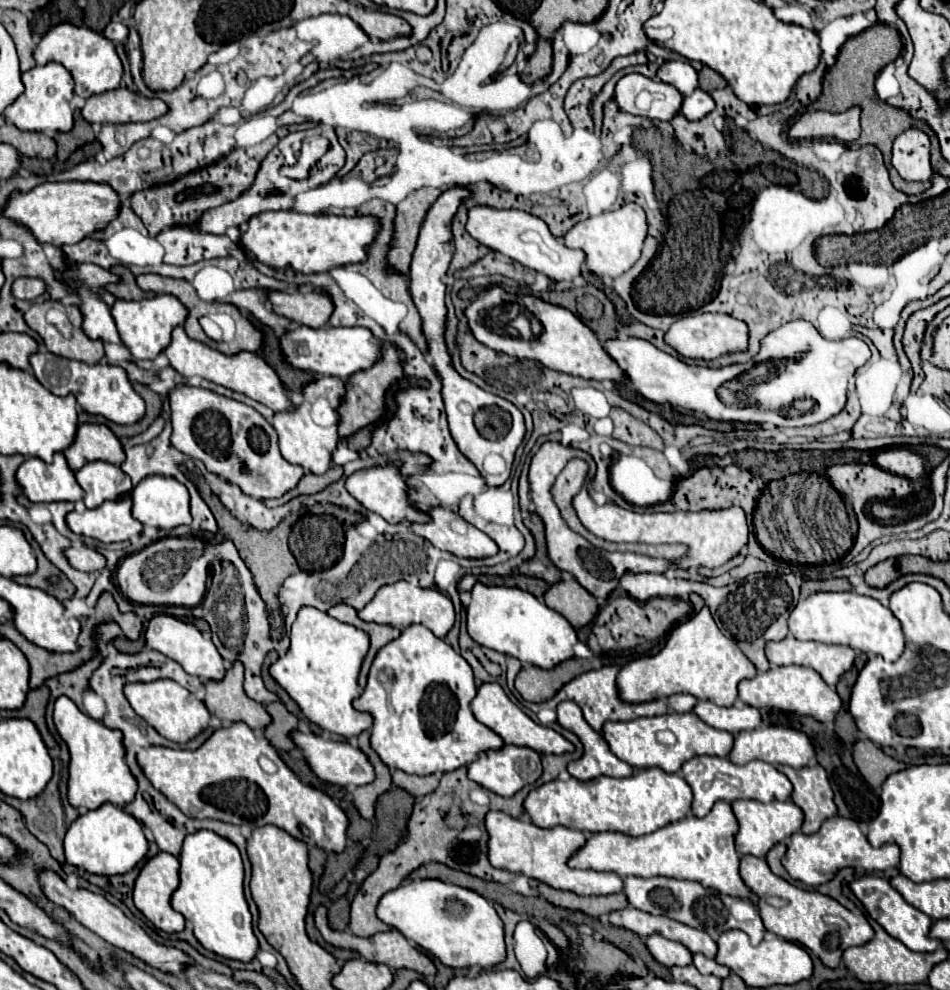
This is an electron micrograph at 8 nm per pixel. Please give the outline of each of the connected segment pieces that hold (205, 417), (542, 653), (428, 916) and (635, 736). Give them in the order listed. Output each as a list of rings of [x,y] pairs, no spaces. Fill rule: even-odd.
[[[179,384],[169,392],[169,404],[173,416],[173,446],[187,456],[199,458],[209,472],[239,486],[245,494],[259,500],[279,498],[297,486],[303,476],[301,466],[283,460],[273,426],[251,406],[187,384]]]
[[[477,582],[471,590],[467,632],[477,644],[515,656],[521,664],[539,668],[553,668],[563,660],[569,660],[573,656],[573,644],[577,642],[573,626],[559,612],[539,602],[533,594],[519,588],[485,586],[481,582]]]
[[[431,878],[407,882],[405,886],[399,886],[381,898],[377,904],[377,918],[399,930],[407,940],[415,942],[449,968],[491,968],[505,960],[503,922],[495,906],[481,894],[455,884]],[[449,900],[459,900],[467,904],[469,910],[463,916],[449,916],[445,912]]]
[[[667,712],[655,718],[637,718],[629,722],[605,722],[603,738],[607,740],[611,752],[623,762],[631,764],[633,768],[659,766],[665,772],[679,772],[683,762],[691,760],[693,756],[699,756],[699,754],[727,756],[729,750],[733,748],[733,734],[707,726],[693,712],[685,712],[685,714]]]

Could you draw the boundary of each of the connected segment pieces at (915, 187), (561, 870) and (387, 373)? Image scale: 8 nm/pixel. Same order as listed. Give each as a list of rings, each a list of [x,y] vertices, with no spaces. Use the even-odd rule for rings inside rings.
[[[875,24],[871,28],[867,28],[865,32],[851,36],[839,56],[835,66],[825,74],[823,78],[823,90],[819,94],[819,98],[815,102],[811,102],[807,106],[807,110],[827,110],[827,112],[845,112],[851,106],[859,106],[861,108],[861,138],[857,142],[853,142],[853,146],[861,146],[861,144],[873,144],[881,150],[883,158],[885,158],[885,166],[891,174],[891,182],[897,190],[901,190],[903,194],[921,194],[923,190],[927,190],[931,186],[931,182],[907,182],[903,180],[897,170],[893,170],[891,166],[891,146],[893,140],[903,134],[907,128],[919,128],[919,120],[911,118],[907,112],[893,108],[893,106],[885,106],[883,102],[879,102],[873,82],[875,76],[879,74],[879,70],[893,62],[901,52],[901,40],[899,40],[899,32],[893,26],[887,24]]]
[[[487,812],[485,816],[485,828],[489,834],[487,850],[489,850],[489,862],[495,868],[505,868],[509,872],[525,874],[527,878],[541,880],[553,888],[569,890],[581,896],[593,896],[593,894],[613,894],[623,890],[623,878],[613,872],[595,872],[595,870],[573,870],[567,866],[569,856],[585,844],[585,834],[577,830],[569,830],[565,826],[555,828],[539,828],[529,820],[511,818],[503,812]]]
[[[383,348],[381,350],[381,358],[369,368],[369,370],[359,370],[357,374],[353,374],[347,382],[345,382],[345,398],[341,398],[341,406],[337,406],[337,414],[341,418],[339,422],[339,434],[341,438],[351,436],[353,432],[357,432],[359,428],[375,422],[385,408],[385,392],[387,388],[403,376],[403,368],[401,368],[401,352],[395,348]]]

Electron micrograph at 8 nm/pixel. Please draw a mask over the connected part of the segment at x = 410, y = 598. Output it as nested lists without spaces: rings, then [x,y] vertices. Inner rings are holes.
[[[395,582],[395,584],[389,584],[389,586],[381,586],[381,590],[377,590],[377,594],[373,596],[373,600],[357,612],[361,620],[365,622],[375,622],[375,624],[391,624],[393,628],[407,628],[409,624],[423,624],[425,628],[429,628],[435,636],[443,638],[453,622],[455,622],[455,610],[453,610],[453,604],[451,600],[433,590],[433,588],[421,588],[421,586],[413,586],[409,582]]]

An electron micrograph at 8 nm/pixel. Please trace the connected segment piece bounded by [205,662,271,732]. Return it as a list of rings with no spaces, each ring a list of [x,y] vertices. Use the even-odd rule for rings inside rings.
[[[233,662],[223,680],[209,680],[205,684],[205,692],[207,710],[221,720],[245,722],[255,732],[263,730],[271,722],[271,716],[265,712],[263,704],[253,702],[243,692],[241,662]]]

